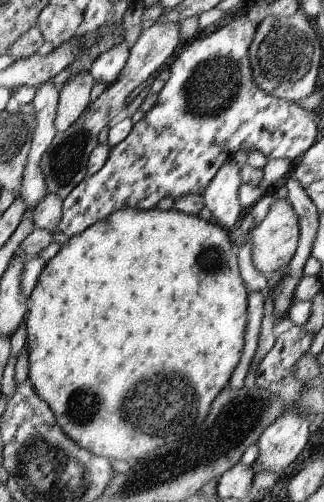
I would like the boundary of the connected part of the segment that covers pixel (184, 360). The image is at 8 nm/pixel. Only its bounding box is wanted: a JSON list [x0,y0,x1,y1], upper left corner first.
[25,207,248,463]

